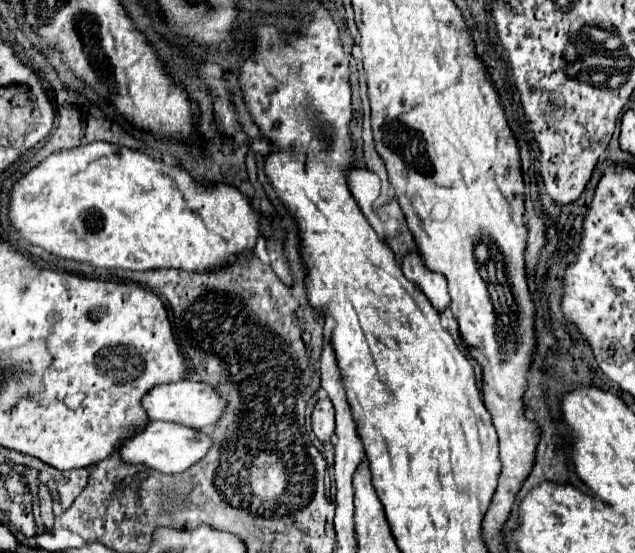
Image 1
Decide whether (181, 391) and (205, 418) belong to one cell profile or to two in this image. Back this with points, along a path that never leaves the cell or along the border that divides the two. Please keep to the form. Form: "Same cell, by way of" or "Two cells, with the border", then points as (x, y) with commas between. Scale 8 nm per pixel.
Same cell, by way of (191, 405)

